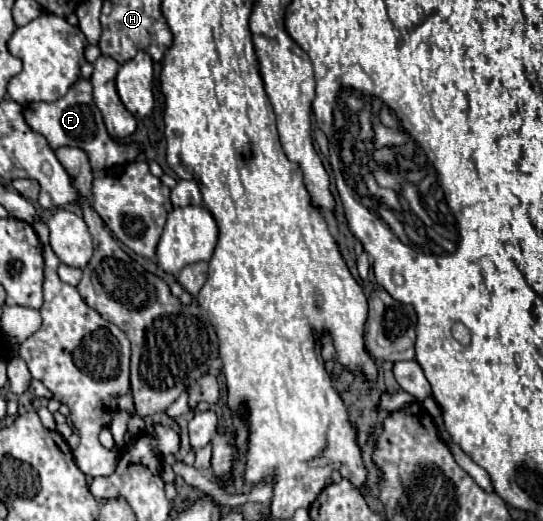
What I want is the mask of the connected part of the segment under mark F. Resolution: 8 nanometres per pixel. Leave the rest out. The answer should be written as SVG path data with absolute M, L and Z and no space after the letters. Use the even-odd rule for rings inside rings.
M77 79L69 93L53 103L29 103L23 109L25 115L25 123L39 135L43 135L49 143L51 149L59 149L63 145L69 147L79 147L87 153L93 171L103 171L109 169L113 165L127 165L133 163L135 157L141 153L141 147L137 143L119 143L115 141L103 123L103 117L97 109L97 105L93 103L93 95L91 95L91 83L87 79Z

